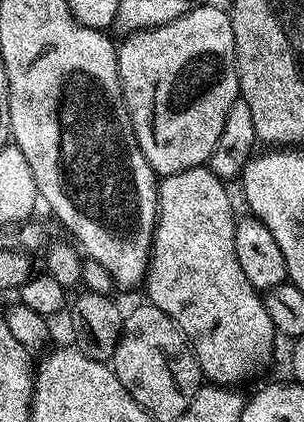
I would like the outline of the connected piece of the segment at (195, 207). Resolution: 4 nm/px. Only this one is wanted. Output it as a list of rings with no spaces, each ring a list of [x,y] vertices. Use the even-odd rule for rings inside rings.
[[[208,166],[183,170],[179,174],[171,174],[160,181],[157,189],[157,229],[153,232],[153,252],[149,256],[149,271],[145,273],[143,289],[147,295],[148,303],[155,305],[163,314],[170,316],[180,328],[181,332],[189,342],[189,347],[193,349],[195,358],[201,367],[201,375],[210,385],[241,386],[244,380],[249,380],[252,376],[257,376],[273,360],[273,339],[278,339],[279,334],[274,330],[271,316],[267,314],[265,303],[259,295],[258,289],[247,282],[247,274],[243,274],[239,267],[239,258],[235,254],[235,226],[237,220],[233,216],[233,204],[229,201],[229,192],[226,181],[220,180]]]

